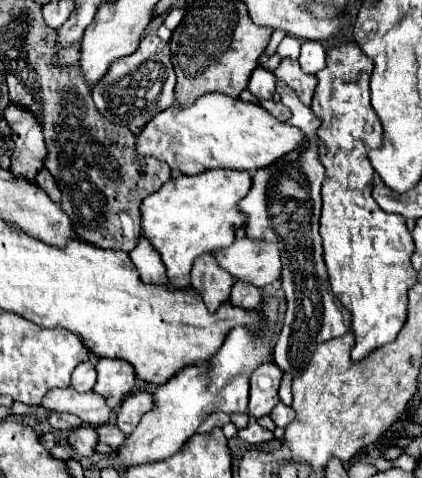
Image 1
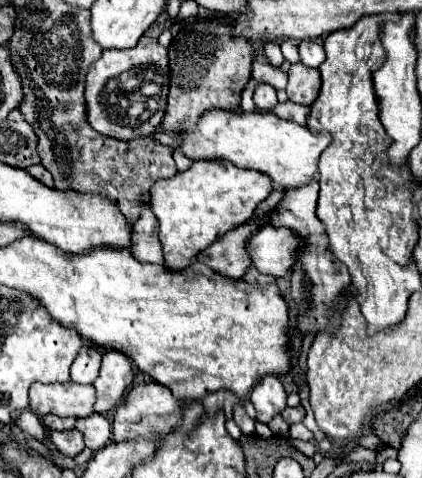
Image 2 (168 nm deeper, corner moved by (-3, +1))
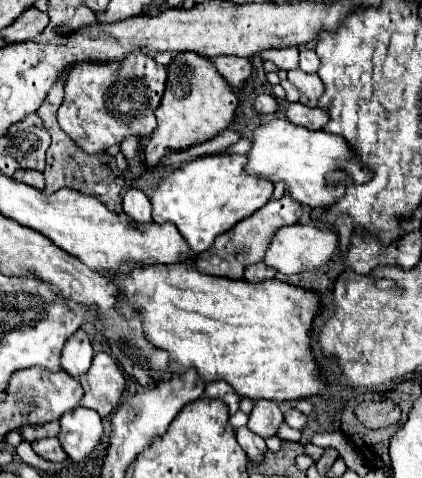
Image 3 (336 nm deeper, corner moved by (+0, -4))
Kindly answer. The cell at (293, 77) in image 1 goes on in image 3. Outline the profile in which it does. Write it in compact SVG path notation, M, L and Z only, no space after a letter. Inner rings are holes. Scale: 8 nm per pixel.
M299 68L289 70L289 82L299 90L299 102L305 106L317 106L317 100L323 94L323 82L317 74L307 74Z

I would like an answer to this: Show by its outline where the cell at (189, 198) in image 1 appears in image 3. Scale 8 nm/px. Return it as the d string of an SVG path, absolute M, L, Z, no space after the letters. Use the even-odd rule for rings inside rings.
M211 154L191 160L185 166L171 172L165 180L161 180L155 192L151 194L153 220L157 224L175 224L191 248L191 252L181 260L195 260L213 244L213 240L219 234L227 232L239 220L251 216L271 200L273 184L245 174L245 162L247 156L237 154Z

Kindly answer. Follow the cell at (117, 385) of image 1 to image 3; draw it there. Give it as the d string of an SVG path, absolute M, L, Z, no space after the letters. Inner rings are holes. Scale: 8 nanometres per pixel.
M99 352L95 354L89 372L81 376L81 384L85 390L81 406L95 410L101 416L109 416L125 390L125 376L109 354Z

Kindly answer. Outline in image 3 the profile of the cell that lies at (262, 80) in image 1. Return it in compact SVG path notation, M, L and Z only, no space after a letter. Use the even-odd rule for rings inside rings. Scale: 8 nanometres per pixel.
M259 94L253 102L253 108L257 114L273 114L273 112L277 112L279 104L271 94Z

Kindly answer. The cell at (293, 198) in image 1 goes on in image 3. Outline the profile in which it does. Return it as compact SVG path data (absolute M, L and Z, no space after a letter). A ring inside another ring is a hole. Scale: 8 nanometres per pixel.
M217 56L213 58L217 70L221 72L221 76L233 86L239 88L243 86L251 74L253 74L253 66L249 62L249 58L237 58L237 56Z

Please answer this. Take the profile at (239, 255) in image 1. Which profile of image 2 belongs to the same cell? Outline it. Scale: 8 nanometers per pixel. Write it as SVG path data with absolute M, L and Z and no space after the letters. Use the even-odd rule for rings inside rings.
M268 223L252 235L248 247L252 253L252 263L258 271L284 277L294 265L296 251L304 247L304 239L300 239L288 227L276 227Z

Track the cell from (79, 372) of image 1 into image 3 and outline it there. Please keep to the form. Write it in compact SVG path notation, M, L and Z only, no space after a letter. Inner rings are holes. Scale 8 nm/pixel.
M79 328L63 348L61 368L73 378L81 378L91 368L91 360L93 360L93 348L89 334L83 328Z

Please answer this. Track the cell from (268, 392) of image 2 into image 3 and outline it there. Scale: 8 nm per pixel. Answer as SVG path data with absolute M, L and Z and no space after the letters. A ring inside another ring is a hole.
M257 400L253 406L253 412L249 414L249 428L261 436L261 438L269 438L275 436L279 424L283 422L283 412L279 410L277 402L271 400Z

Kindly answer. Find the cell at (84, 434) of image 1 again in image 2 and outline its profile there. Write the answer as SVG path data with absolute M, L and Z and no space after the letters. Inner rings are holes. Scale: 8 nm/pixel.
M76 429L50 431L48 439L62 455L68 455L68 457L76 457L84 449L84 439L82 439L80 431L76 431Z

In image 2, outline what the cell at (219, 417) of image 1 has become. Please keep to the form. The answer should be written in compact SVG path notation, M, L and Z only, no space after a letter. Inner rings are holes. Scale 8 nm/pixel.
M216 391L216 393L210 393L206 399L202 399L202 405L208 413L216 413L218 409L224 409L226 411L226 417L230 419L232 413L234 413L234 407L240 403L240 399L232 393L232 391Z

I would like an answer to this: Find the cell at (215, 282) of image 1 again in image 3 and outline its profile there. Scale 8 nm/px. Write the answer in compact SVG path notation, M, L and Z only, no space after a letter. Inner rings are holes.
M285 192L285 196L281 200L269 200L261 210L253 212L249 218L241 220L239 224L235 224L229 232L217 236L217 240L213 242L213 246L201 254L195 260L195 266L199 272L203 274L213 274L213 276L225 276L231 280L243 278L243 270L249 264L257 264L263 260L263 254L269 246L271 236L281 228L281 226L289 226L299 222L301 218L301 204L291 200L291 196Z

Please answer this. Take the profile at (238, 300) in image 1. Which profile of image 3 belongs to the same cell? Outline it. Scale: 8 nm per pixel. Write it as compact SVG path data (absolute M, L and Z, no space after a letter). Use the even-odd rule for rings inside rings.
M263 262L245 268L245 280L249 280L249 282L261 282L261 280L269 280L269 278L275 278L275 276L277 276L277 272L273 268L265 266Z

